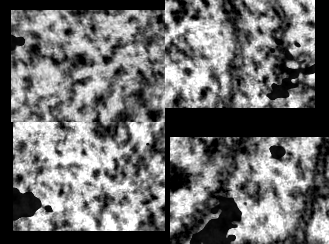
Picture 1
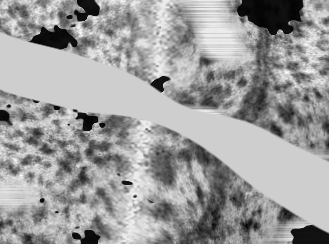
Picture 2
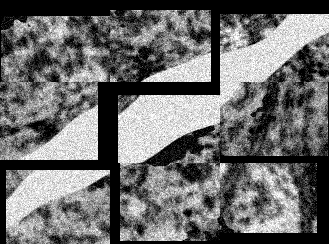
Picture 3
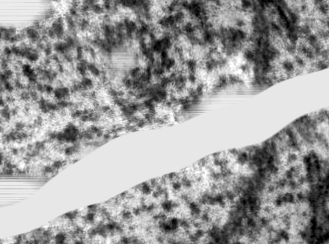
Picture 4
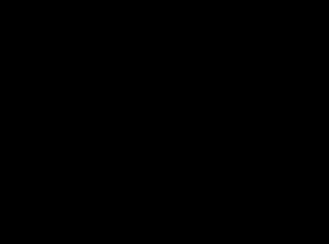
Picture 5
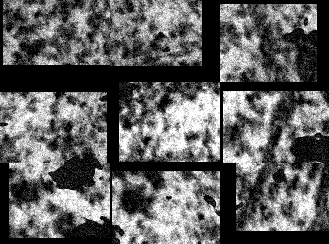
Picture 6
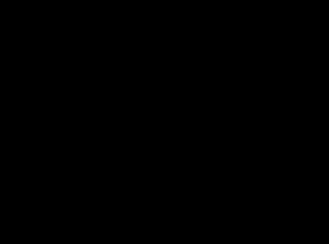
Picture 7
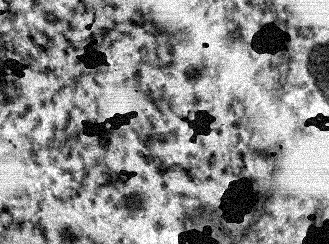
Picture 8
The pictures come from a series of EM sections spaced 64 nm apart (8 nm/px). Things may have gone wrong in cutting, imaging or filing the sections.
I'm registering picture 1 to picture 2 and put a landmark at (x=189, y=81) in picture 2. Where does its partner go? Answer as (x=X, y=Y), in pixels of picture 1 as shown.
(x=173, y=87)

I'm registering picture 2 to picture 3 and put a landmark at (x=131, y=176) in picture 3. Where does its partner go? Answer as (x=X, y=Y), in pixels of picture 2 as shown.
(x=107, y=178)

